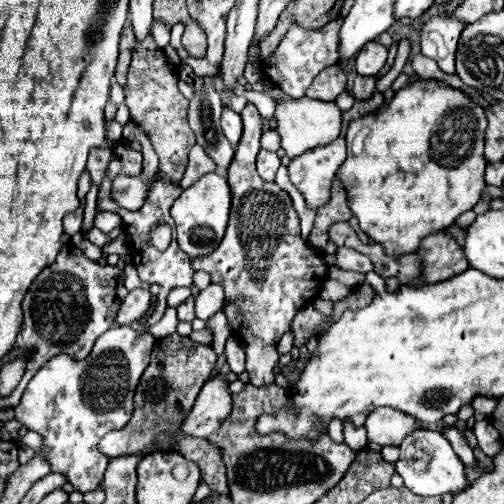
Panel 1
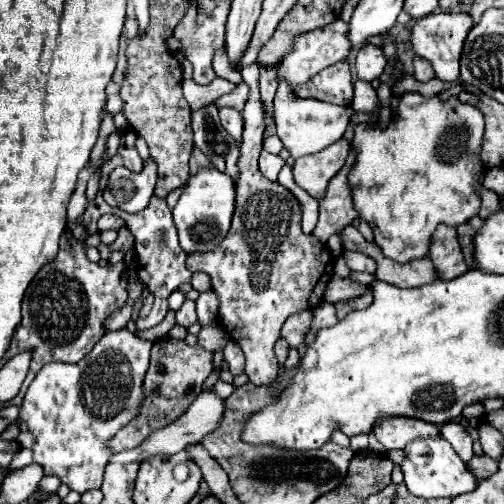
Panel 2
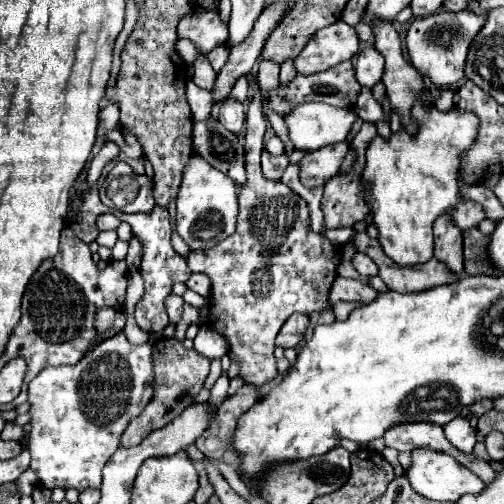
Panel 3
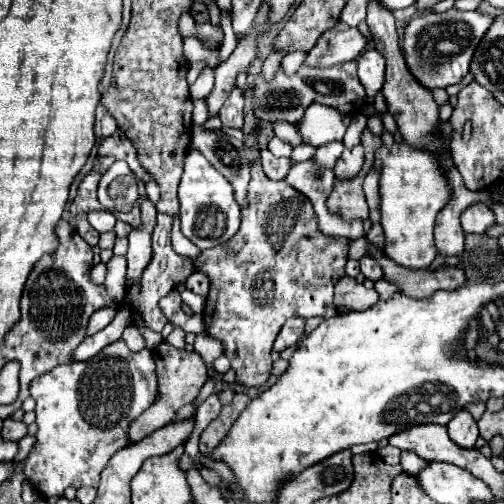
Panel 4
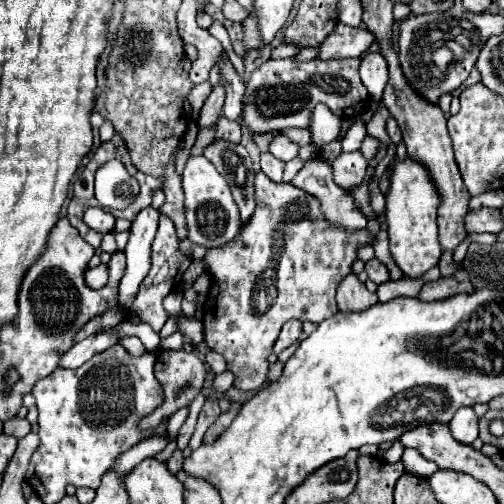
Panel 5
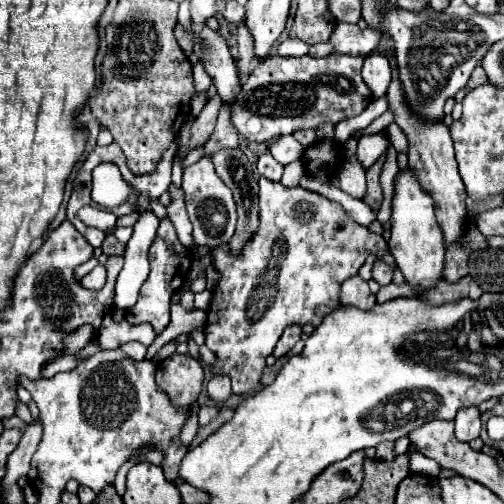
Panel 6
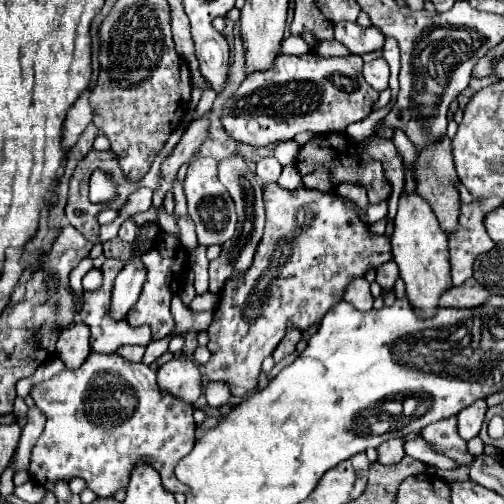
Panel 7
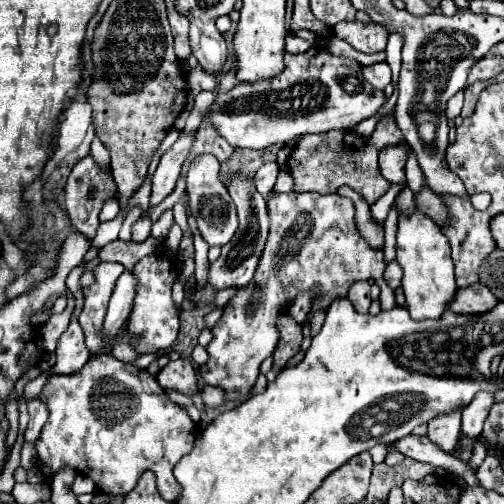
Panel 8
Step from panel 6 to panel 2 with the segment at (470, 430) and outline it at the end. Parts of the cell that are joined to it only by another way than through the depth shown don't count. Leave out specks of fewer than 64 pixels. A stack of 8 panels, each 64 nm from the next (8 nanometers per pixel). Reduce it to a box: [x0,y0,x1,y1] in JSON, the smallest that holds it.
[442,422,473,462]

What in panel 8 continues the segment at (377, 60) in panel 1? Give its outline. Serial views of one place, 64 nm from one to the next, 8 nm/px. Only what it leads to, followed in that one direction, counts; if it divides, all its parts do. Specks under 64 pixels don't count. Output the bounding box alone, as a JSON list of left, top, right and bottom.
[362,62,390,90]

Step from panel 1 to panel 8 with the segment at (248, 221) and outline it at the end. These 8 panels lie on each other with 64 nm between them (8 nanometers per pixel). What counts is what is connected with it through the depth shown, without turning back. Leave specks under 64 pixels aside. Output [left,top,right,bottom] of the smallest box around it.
[200,192,396,400]

